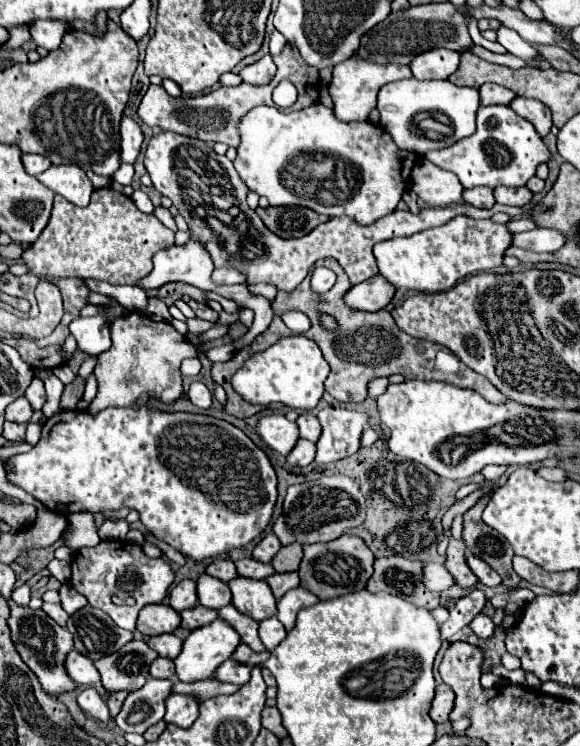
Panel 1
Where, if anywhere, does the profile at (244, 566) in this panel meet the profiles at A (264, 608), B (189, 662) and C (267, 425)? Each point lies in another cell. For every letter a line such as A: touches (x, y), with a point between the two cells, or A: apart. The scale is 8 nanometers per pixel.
A: touches (251, 578)
B: apart
C: apart

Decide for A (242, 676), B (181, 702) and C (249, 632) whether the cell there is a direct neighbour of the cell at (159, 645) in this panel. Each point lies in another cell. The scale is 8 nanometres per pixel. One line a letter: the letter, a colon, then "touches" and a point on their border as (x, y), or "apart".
A: apart
B: apart
C: apart

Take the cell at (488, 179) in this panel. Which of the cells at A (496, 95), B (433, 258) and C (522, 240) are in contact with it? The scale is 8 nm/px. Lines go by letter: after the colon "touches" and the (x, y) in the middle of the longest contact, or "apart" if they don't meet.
A: touches (494, 104)
B: apart
C: apart

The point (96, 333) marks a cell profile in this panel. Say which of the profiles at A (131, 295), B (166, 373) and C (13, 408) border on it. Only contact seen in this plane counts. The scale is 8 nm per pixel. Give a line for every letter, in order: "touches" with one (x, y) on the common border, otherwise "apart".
A: touches (121, 304)
B: touches (110, 332)
C: apart

